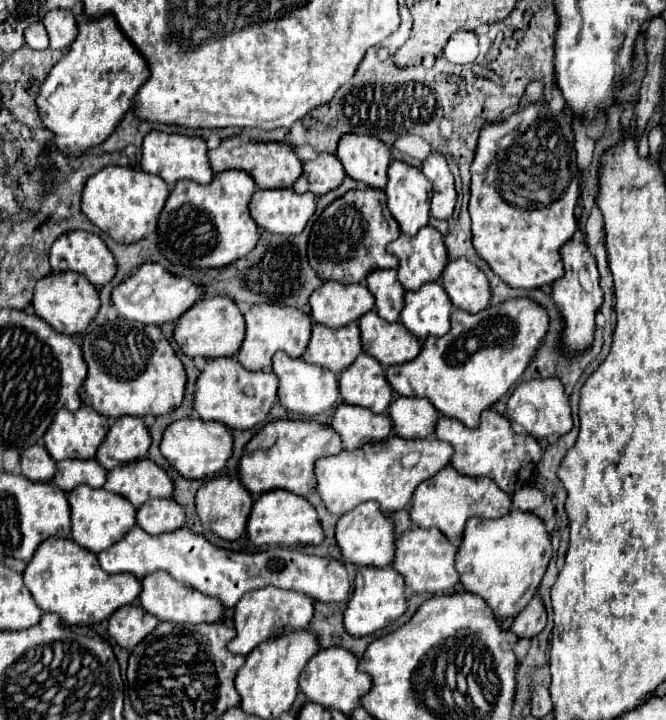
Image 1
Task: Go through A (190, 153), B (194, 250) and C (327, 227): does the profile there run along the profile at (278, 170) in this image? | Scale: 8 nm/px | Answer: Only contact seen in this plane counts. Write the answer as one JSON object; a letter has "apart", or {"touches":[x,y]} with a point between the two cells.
{"A":{"touches":[209,162]},"B":{"touches":[243,171]},"C":"apart"}

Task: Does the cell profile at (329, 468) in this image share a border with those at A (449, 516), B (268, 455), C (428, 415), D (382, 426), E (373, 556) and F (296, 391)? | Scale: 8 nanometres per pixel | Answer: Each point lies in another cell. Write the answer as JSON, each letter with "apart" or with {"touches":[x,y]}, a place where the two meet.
{"A":{"touches":[425,480]},"B":{"touches":[314,466]},"C":{"touches":[410,438]},"D":{"touches":[367,443]},"E":{"touches":[362,503]},"F":"apart"}

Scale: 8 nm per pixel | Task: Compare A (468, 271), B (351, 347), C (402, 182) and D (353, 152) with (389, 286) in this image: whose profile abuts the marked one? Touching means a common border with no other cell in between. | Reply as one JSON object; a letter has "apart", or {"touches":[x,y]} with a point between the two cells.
{"A":"apart","B":"apart","C":"apart","D":"apart"}

